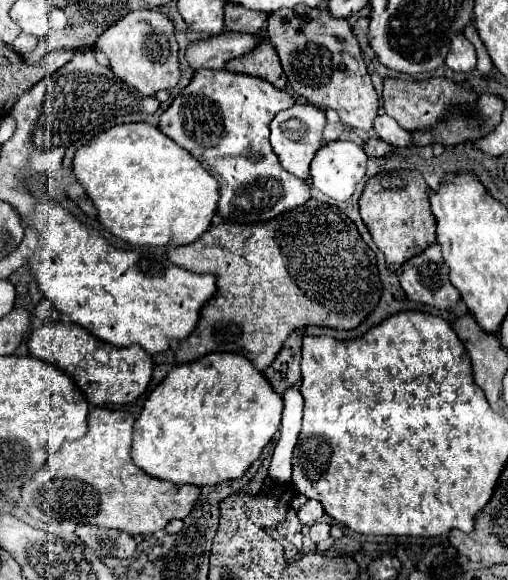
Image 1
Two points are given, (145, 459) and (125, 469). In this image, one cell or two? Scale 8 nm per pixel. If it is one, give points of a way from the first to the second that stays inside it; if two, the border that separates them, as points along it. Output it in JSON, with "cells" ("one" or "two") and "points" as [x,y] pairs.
{"cells":"two","points":[[136,416],[131,450],[134,463],[152,477],[165,479],[177,484],[197,485],[201,488]]}

